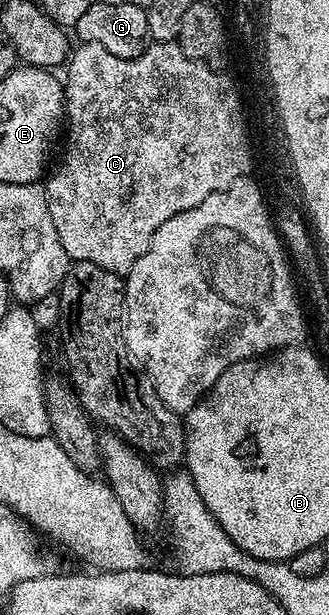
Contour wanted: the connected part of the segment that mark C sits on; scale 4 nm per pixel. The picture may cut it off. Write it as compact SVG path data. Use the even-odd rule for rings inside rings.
M151 41L147 45L146 51L135 58L112 56L112 52L108 52L108 48L102 47L101 44L78 42L65 63L65 70L66 112L64 122L68 127L64 134L66 162L60 163L58 171L54 175L51 173L45 179L44 189L48 216L52 216L56 236L60 236L60 244L64 244L64 252L71 260L100 264L100 268L110 270L113 274L125 275L132 268L132 264L136 264L136 260L140 256L144 256L144 252L148 252L148 244L152 244L152 236L156 236L156 228L160 228L160 224L164 224L164 220L172 220L172 216L176 216L180 212L188 212L188 208L196 208L196 204L208 200L208 196L226 190L233 182L245 179L249 175L251 159L250 153L246 149L246 143L251 135L242 130L237 104L242 94L236 87L230 89L229 82L223 81L223 78L214 77L209 70L203 69L203 66L186 61L186 58L179 54L178 49L174 49L174 46L167 42Z

